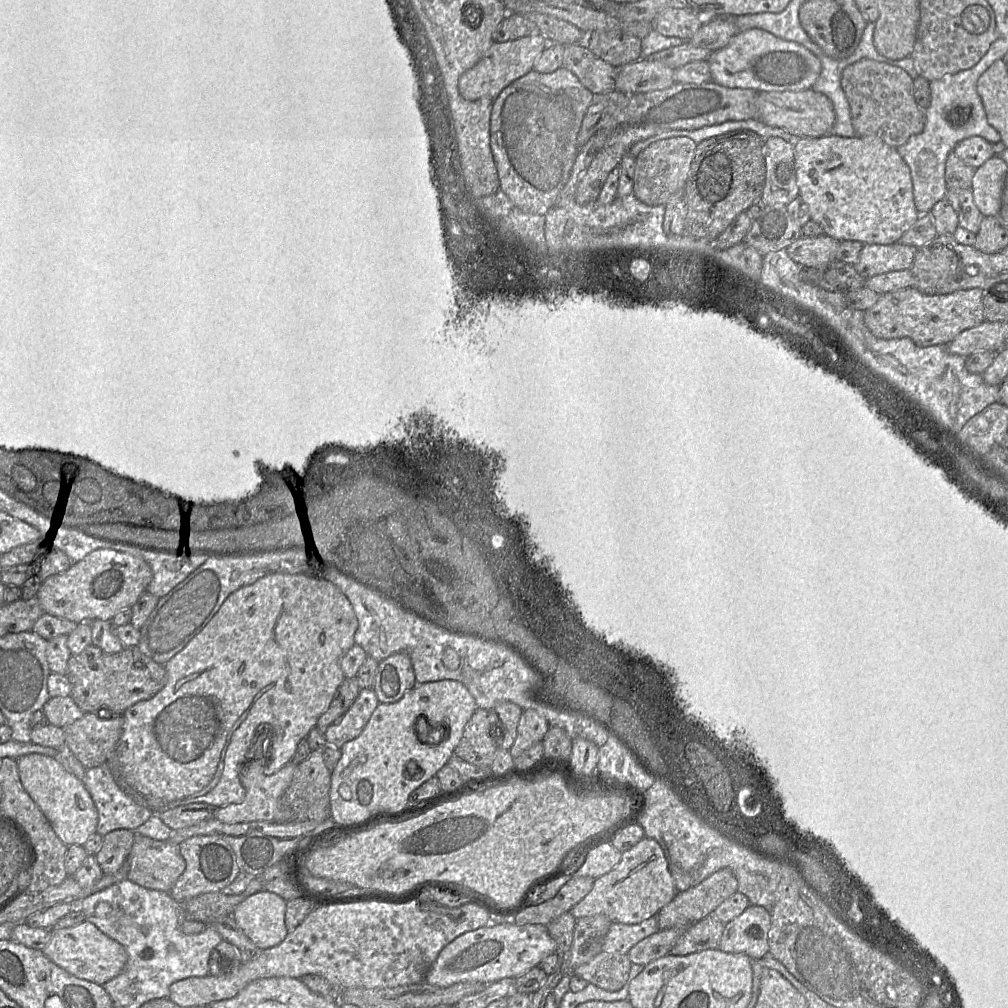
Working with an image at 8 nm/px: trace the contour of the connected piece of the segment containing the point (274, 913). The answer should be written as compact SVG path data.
M261 890L239 903L233 917L259 950L268 949L281 943L288 934L285 925L286 903L279 895Z

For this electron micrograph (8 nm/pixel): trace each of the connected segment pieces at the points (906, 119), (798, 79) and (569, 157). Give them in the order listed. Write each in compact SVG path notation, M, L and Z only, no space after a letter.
M861 59L843 70L841 87L849 102L852 125L858 136L876 137L897 148L923 131L925 110L918 107L913 96L913 79L902 68Z
M757 28L739 31L725 47L713 52L707 62L712 82L757 92L811 89L822 70L820 60L804 46Z
M562 66L552 73L539 73L533 69L505 87L495 98L491 112L490 145L498 172L500 190L502 190L516 206L533 214L545 215L547 211L555 205L560 192L570 177L572 167L579 153L578 134L593 97L594 94L580 82L577 76Z

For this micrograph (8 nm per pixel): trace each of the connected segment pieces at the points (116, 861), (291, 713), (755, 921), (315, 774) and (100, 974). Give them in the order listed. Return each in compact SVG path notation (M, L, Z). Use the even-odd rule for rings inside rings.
M127 829L114 830L103 836L102 845L95 856L103 874L113 874L122 867L135 836L134 831Z
M274 573L233 592L208 624L164 665L166 670L164 687L151 698L130 706L122 714L124 722L121 737L106 761L116 784L137 804L150 809L153 814L191 803L202 802L220 808L242 802L246 790L240 781L240 771L250 762L253 745L259 736L259 742L262 741L267 750L271 743L271 755L264 768L264 774L267 776L278 772L292 761L298 743L307 738L310 730L316 726L319 717L329 708L336 691L346 679L340 662L355 645L354 637L357 629L358 620L348 598L332 582L319 577Z
M750 905L725 924L718 949L744 954L756 960L769 954L770 913L763 907Z
M323 750L311 751L307 759L296 767L292 781L279 799L274 822L290 823L312 820L323 822L330 818L331 771L325 766Z
M86 920L74 927L51 929L50 941L42 952L71 975L99 985L118 976L123 971L128 959L123 945L108 937L93 923Z

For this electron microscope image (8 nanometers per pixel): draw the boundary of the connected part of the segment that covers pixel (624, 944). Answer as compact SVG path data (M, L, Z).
M656 915L638 924L612 923L602 945L602 950L627 954L635 944L659 930Z

